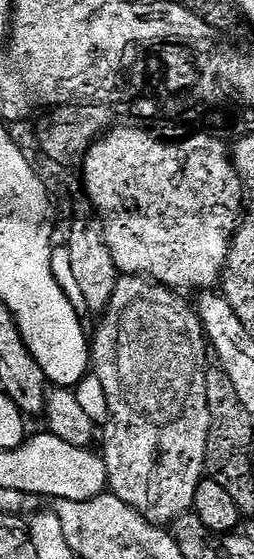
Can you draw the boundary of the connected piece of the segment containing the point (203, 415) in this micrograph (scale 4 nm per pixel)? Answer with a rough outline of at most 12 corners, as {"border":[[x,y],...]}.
{"border":[[120,277],[89,342],[110,493],[191,510],[211,427],[196,307]]}

